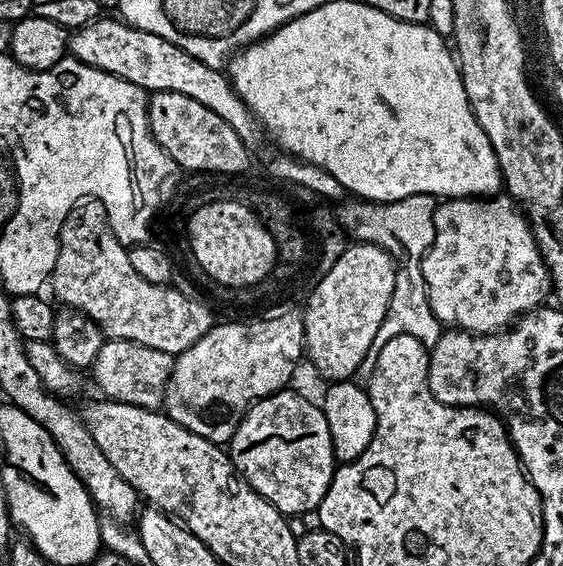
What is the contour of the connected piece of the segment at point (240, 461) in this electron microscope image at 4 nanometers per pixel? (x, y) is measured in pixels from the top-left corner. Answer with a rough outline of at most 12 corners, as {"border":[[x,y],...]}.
{"border":[[252,403],[233,466],[285,516],[315,511],[338,465],[319,405]]}

